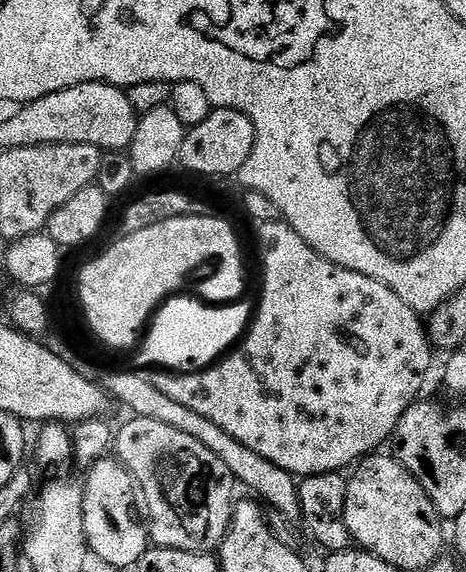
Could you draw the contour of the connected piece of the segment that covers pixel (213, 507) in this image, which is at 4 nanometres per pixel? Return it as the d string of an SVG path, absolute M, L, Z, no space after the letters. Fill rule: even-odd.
M136 416L130 419L122 430L116 431L115 457L129 469L136 489L143 499L152 545L162 550L182 550L196 554L213 554L220 551L221 541L227 536L229 526L233 523L235 505L235 479L227 464L223 464L223 460L219 460L219 456L215 456L211 448L203 448L203 444L199 444L195 436L187 436L187 432L178 432L160 420Z

